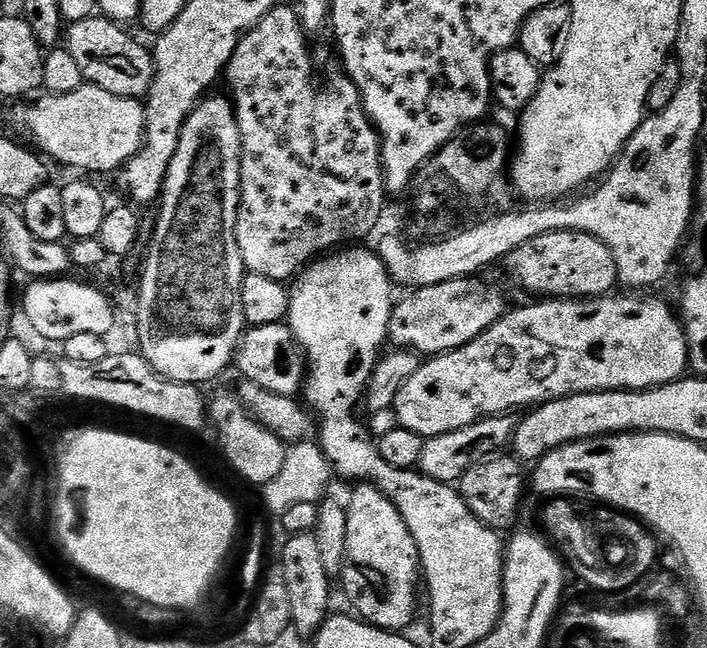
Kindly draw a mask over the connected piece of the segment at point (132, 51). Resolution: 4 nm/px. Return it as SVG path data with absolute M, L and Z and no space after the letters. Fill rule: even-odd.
M97 14L82 22L67 25L62 44L70 54L74 54L74 62L78 62L85 81L95 88L129 98L147 97L156 74L153 53L149 49L147 52L130 33L120 28L123 27L119 23Z

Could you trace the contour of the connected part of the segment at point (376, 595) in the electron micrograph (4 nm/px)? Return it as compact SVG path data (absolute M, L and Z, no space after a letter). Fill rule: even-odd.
M360 482L352 492L352 497L346 500L348 517L346 518L346 558L344 559L344 570L342 581L344 580L344 592L348 595L348 600L353 604L355 615L359 619L373 624L376 628L384 628L388 632L400 632L416 616L416 583L421 583L422 569L420 567L420 547L414 542L414 534L406 526L404 516L398 512L398 506L394 500L391 500L376 485L367 482Z

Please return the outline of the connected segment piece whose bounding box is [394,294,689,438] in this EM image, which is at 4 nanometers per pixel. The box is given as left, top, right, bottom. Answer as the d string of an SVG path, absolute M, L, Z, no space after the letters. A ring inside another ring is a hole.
M609 294L606 296L594 296L591 298L544 298L539 302L528 302L525 308L513 307L504 313L504 316L494 326L490 326L481 336L474 338L474 342L466 342L453 352L444 352L441 356L433 356L427 362L421 363L420 368L402 386L394 405L396 413L396 423L406 430L414 430L414 434L425 438L437 436L438 434L450 434L454 430L462 430L462 426L470 426L474 422L484 420L488 416L502 416L515 413L515 408L531 409L539 406L548 400L566 398L574 394L586 394L587 392L609 392L610 390L646 390L647 388L657 388L663 384L669 384L681 379L689 371L688 367L688 339L684 333L684 325L677 313L664 300L652 296L656 294L624 294L628 296L616 296Z

